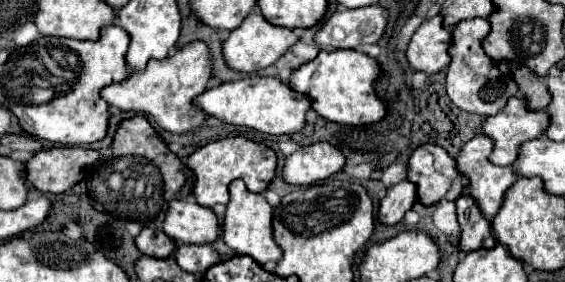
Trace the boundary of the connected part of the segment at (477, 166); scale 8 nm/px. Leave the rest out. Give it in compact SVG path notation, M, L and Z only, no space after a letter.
M481 133L481 135L475 135L471 141L467 141L461 149L461 155L457 157L457 165L459 165L461 173L469 175L469 181L471 181L469 195L475 195L475 199L477 199L477 203L487 219L493 219L499 213L499 209L503 205L505 191L517 181L517 175L511 167L497 167L489 161L491 151L493 151L493 139Z

